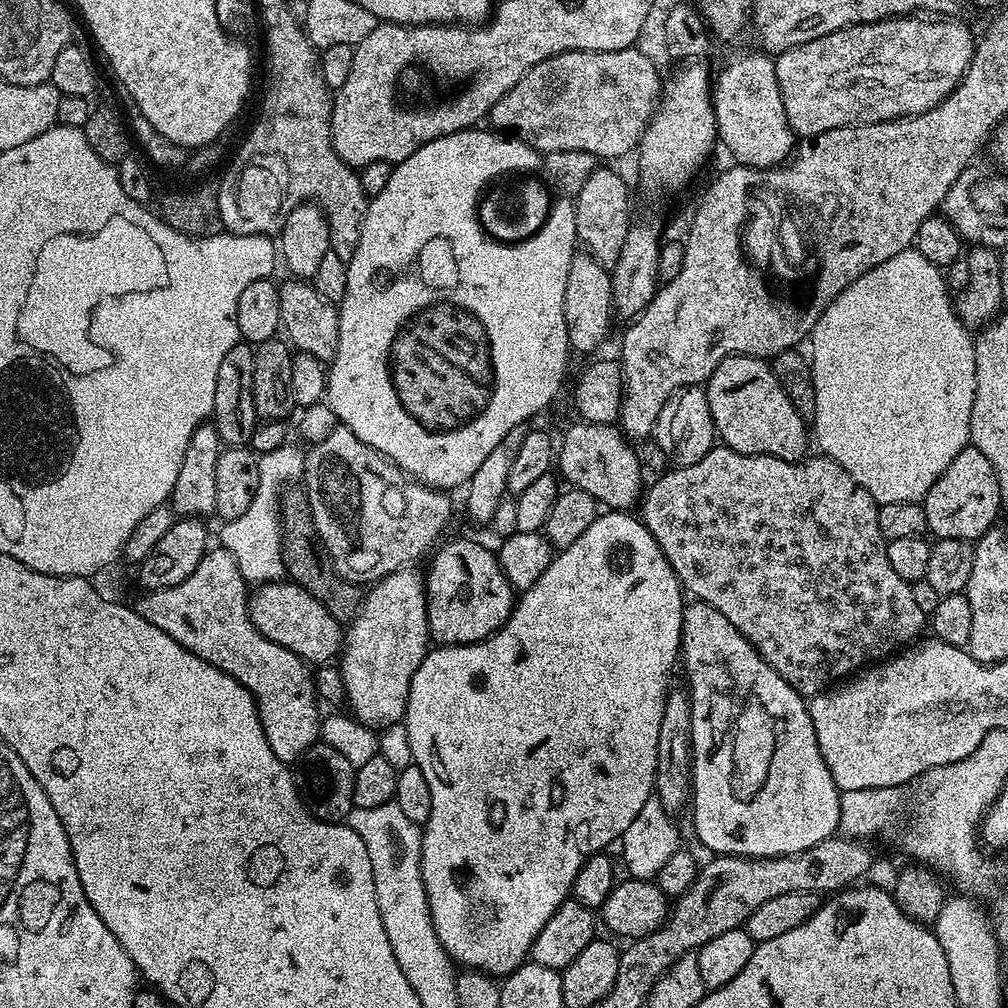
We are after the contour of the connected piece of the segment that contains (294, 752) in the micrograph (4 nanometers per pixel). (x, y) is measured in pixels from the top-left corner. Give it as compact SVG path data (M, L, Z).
M212 546L202 558L202 562L198 562L198 570L194 570L194 574L186 578L186 582L178 582L178 586L170 586L166 590L148 592L145 600L138 604L138 611L142 618L158 626L158 630L170 634L174 642L190 650L190 654L210 662L215 668L230 674L230 678L242 682L246 690L250 690L250 694L256 700L256 709L264 727L266 742L270 742L270 750L274 750L281 762L291 765L300 759L301 754L310 745L320 740L322 712L316 709L318 697L314 672L298 654L270 642L270 638L266 638L257 630L248 613L249 595L249 585L232 551L227 547Z

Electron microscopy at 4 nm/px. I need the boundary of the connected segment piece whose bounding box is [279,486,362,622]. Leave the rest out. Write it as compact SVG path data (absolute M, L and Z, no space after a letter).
M289 487L279 497L279 502L280 523L284 534L284 541L282 542L284 571L290 577L291 583L300 584L310 594L314 594L314 598L318 598L318 602L322 602L322 606L326 606L326 610L330 610L330 614L334 614L336 620L341 622L355 620L362 607L361 585L351 584L349 580L343 580L332 569L331 563L318 551L318 541L310 514L308 496L303 487Z

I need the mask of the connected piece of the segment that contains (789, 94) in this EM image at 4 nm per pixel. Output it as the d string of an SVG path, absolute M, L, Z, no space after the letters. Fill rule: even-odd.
M919 15L902 16L890 20L879 20L873 24L855 24L849 28L838 30L834 34L826 34L822 38L814 38L814 42L806 42L802 46L794 46L790 50L779 53L775 57L776 77L782 90L782 106L786 106L786 118L792 131L800 138L811 138L826 130L845 128L848 124L877 124L883 120L899 120L901 116L920 116L934 106L938 106L954 89L960 85L964 72L970 66L972 55L976 53L976 40L972 32L956 18L921 18Z

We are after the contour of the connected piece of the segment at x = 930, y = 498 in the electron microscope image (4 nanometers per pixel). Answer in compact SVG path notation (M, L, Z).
M971 446L962 449L958 458L946 466L946 470L930 486L922 501L928 532L941 540L967 540L975 542L994 527L996 515L1002 512L998 478L994 466L990 466L986 454Z

